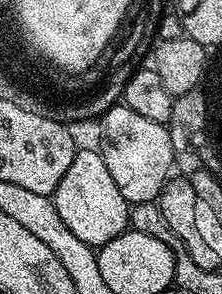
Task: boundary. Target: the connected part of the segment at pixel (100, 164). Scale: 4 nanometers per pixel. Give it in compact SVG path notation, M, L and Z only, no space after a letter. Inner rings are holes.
M78 147L75 158L71 158L71 166L67 166L67 174L63 174L51 199L64 225L75 237L89 245L100 246L111 242L111 238L129 228L131 206L123 198L119 186L115 186L111 173L107 171L107 162L103 162L96 147Z

